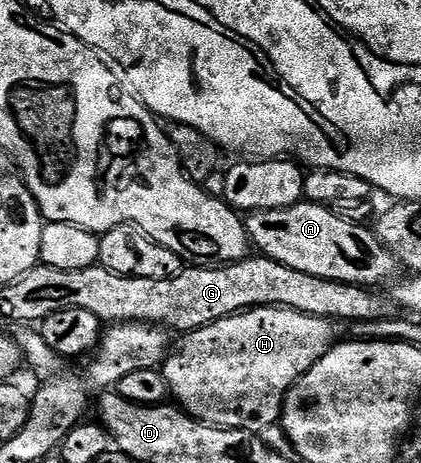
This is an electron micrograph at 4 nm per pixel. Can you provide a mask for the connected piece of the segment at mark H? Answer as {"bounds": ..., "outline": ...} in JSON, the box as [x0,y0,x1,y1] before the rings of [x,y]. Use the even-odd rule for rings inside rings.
{"bounds":[163,307,338,433],"outline":[[[254,307],[251,311],[240,311],[238,315],[228,315],[225,319],[220,319],[211,325],[201,327],[197,331],[191,331],[180,336],[181,344],[178,347],[176,344],[170,350],[163,364],[163,374],[169,386],[169,394],[174,400],[178,399],[176,402],[188,414],[192,415],[195,419],[201,420],[203,423],[210,423],[213,427],[240,427],[242,431],[260,433],[267,425],[280,420],[281,408],[285,405],[285,395],[287,392],[301,380],[301,376],[311,369],[311,365],[315,365],[315,361],[322,359],[333,348],[333,344],[338,342],[337,327],[338,324],[332,319],[299,313],[290,307]]]}

